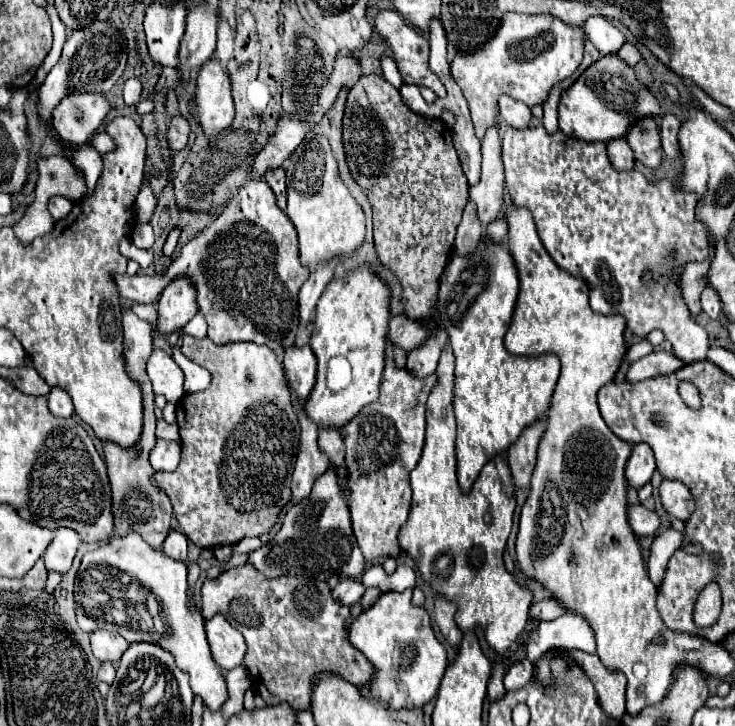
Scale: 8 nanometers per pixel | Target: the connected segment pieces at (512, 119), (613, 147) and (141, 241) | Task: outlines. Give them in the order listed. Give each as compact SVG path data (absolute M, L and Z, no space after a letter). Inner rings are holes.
M509 96L499 98L499 110L501 110L501 118L505 120L505 124L509 124L509 126L513 126L517 130L527 128L529 120L533 118L529 106L525 106L523 102L511 100Z
M615 138L607 142L607 154L611 164L615 166L615 170L619 172L631 172L631 168L635 168L635 158L631 154L629 144L625 142L625 138Z
M137 224L131 240L133 240L133 244L135 244L137 248L151 248L153 242L155 242L151 224Z

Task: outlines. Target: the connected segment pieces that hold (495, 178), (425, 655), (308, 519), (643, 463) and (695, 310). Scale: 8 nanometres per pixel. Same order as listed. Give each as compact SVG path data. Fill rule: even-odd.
M498 125L492 126L481 140L481 182L469 188L469 202L475 204L477 218L483 226L489 226L497 218L505 196L505 173L498 131Z
M383 592L379 600L361 612L349 626L349 642L363 652L373 666L371 682L361 690L367 700L379 700L387 694L387 708L421 708L439 692L441 678L447 670L447 652L435 638L431 618L425 608L411 604L411 592ZM399 692L399 698L397 698Z
M327 470L327 474L315 482L311 496L295 504L285 514L281 530L275 538L271 538L267 546L251 552L247 564L251 564L265 578L303 576L311 580L329 580L331 576L337 576L343 580L363 574L363 554L351 532L347 504L335 478L335 470Z
M647 444L633 446L631 456L627 460L627 466L625 466L627 484L631 488L639 490L641 486L645 486L651 480L653 472L655 472L655 458L653 458L651 448Z
M687 262L687 264L683 264L683 270L679 274L677 284L679 284L681 296L693 316L701 314L699 296L707 286L707 272L709 272L709 262Z

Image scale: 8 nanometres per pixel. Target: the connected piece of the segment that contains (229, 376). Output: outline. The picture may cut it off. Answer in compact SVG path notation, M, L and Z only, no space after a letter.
M183 336L183 344L181 344L181 352L195 364L207 368L213 376L213 382L207 390L203 392L191 392L185 394L179 404L177 404L177 426L179 426L179 436L181 436L181 462L177 466L175 472L155 472L155 482L159 484L161 490L167 492L167 496L171 498L175 516L183 528L183 534L197 544L199 548L217 548L221 544L237 544L239 540L243 540L245 536L261 536L267 534L275 522L279 512L283 510L283 506L291 500L291 474L293 474L293 466L295 466L295 458L297 458L297 448L299 448L299 418L293 410L291 404L291 392L287 388L285 382L285 372L281 362L277 360L275 352L271 352L271 348L267 346L259 346L253 342L231 342L231 344L215 344L209 338L197 340L193 336Z

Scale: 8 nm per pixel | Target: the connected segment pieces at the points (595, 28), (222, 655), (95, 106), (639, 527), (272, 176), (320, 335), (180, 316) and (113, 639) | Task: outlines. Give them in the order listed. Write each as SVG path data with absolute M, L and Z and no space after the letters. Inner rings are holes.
M591 16L583 24L583 32L587 38L597 46L597 50L603 56L609 56L621 48L625 42L625 36L603 16Z
M217 614L211 620L207 620L205 632L207 632L213 660L221 670L231 670L243 664L245 640L223 616Z
M71 94L53 112L57 134L69 144L85 144L101 128L109 102L101 94Z
M633 504L627 510L629 514L629 526L637 536L651 536L659 528L659 516L651 510L647 510L641 504Z
M283 168L267 170L267 172L265 172L265 180L267 180L267 184L271 186L271 190L275 192L277 204L279 204L279 208L283 210L283 208L285 208L285 202L287 202L287 196L285 196L285 170L283 170Z
M357 268L345 274L341 280L331 280L317 304L311 350L317 358L317 382L311 396L305 402L305 414L321 430L343 428L359 410L379 398L381 376L385 368L385 334L389 330L389 290L387 286L369 270ZM343 354L351 368L353 380L341 392L331 392L327 388L327 362Z
M187 278L171 282L159 296L157 312L157 330L161 334L173 334L181 330L197 314L193 284Z
M95 630L95 634L91 634L91 648L95 658L99 658L101 662L117 662L129 648L129 644L119 634L107 630Z

